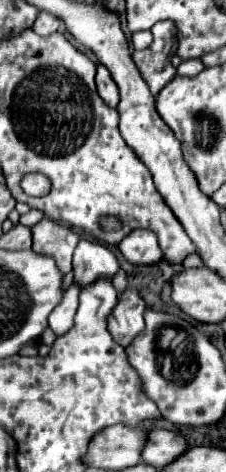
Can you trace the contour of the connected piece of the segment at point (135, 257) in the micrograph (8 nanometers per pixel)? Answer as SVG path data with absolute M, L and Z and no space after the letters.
M141 228L125 236L117 248L123 254L123 258L131 264L155 264L163 256L155 234L149 234L149 230Z

